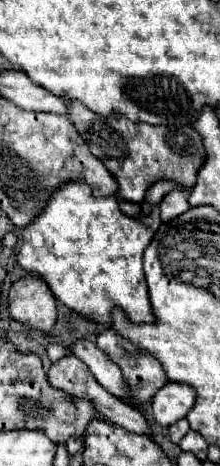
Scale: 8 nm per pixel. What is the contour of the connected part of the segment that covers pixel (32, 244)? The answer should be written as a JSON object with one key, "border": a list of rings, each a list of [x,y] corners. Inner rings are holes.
{"border":[[[85,182],[59,184],[51,194],[51,198],[47,200],[45,208],[41,210],[41,214],[37,214],[37,218],[33,218],[33,222],[29,222],[21,230],[23,244],[19,248],[17,262],[23,270],[35,272],[35,276],[43,278],[59,302],[63,302],[67,308],[75,310],[77,314],[89,320],[109,324],[109,310],[113,306],[119,306],[127,312],[131,322],[153,322],[141,258],[143,258],[145,246],[151,242],[157,226],[161,224],[159,210],[155,206],[149,216],[137,220],[123,214],[119,204],[121,200],[115,194],[95,198],[91,192],[91,186]]]}

